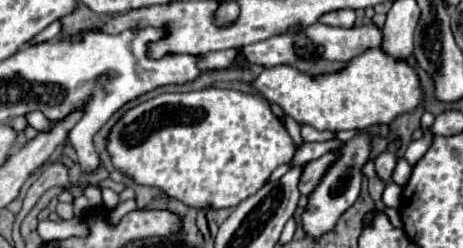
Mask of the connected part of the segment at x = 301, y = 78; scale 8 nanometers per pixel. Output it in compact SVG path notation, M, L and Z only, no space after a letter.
M367 49L367 53L347 61L343 69L315 77L291 65L265 67L251 85L261 97L277 103L285 115L293 117L299 125L311 125L317 131L357 131L389 123L397 115L413 111L423 97L415 69L407 61L395 61L379 49Z

